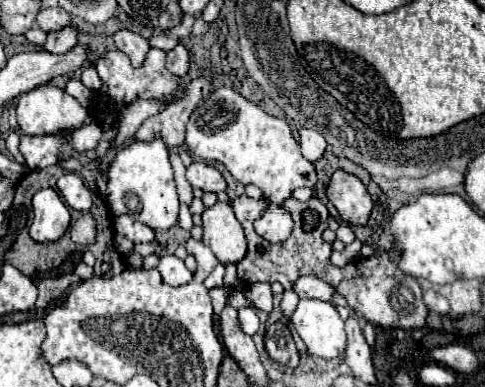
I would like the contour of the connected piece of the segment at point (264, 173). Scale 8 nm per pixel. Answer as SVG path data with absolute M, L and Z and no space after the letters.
M221 87L209 93L191 113L185 143L191 155L205 161L221 161L237 181L243 185L253 183L263 189L265 199L269 201L269 209L255 221L255 231L261 237L271 243L279 243L289 237L293 219L279 205L291 197L293 189L315 187L317 173L315 165L311 165L301 155L299 143L293 139L285 119L271 117L233 89Z

